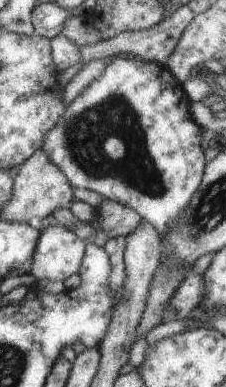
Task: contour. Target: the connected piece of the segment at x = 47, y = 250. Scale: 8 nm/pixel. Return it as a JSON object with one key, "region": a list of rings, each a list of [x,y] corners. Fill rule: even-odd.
{"region":[[[52,221],[51,224],[43,224],[39,243],[33,255],[33,265],[31,265],[31,275],[36,282],[46,279],[51,281],[65,281],[70,276],[79,272],[82,265],[87,241],[79,238],[71,229]]]}

